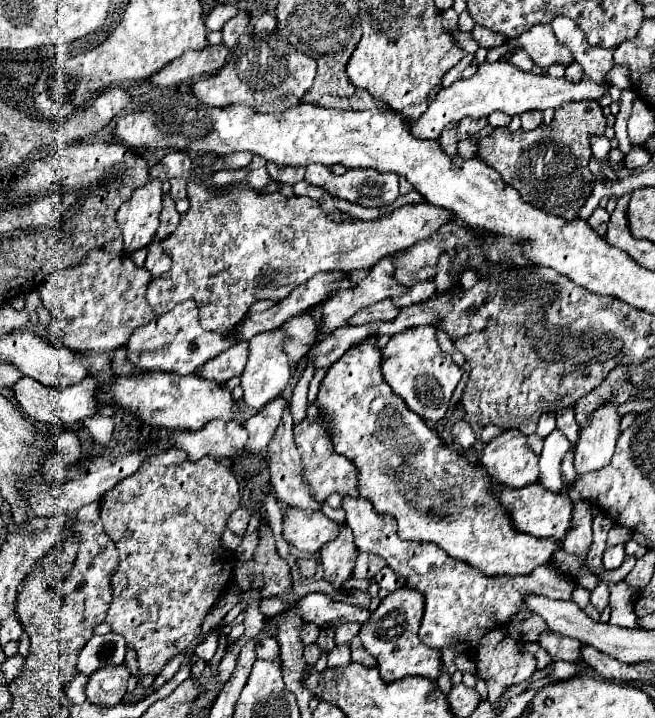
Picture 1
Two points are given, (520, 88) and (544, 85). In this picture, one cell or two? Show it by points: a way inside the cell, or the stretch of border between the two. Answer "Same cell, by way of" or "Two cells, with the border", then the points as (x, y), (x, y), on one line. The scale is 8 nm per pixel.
Same cell, by way of (531, 92)

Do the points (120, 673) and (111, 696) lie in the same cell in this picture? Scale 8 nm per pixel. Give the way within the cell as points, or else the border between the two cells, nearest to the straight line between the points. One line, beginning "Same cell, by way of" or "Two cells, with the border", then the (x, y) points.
Same cell, by way of (116, 677)

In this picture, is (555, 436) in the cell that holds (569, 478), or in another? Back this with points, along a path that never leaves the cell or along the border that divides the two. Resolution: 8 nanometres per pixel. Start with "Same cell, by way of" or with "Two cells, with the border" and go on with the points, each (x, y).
Two cells, with the border (567, 488), (564, 487), (564, 482), (562, 479), (562, 461), (565, 457), (565, 454), (570, 449), (573, 448)

